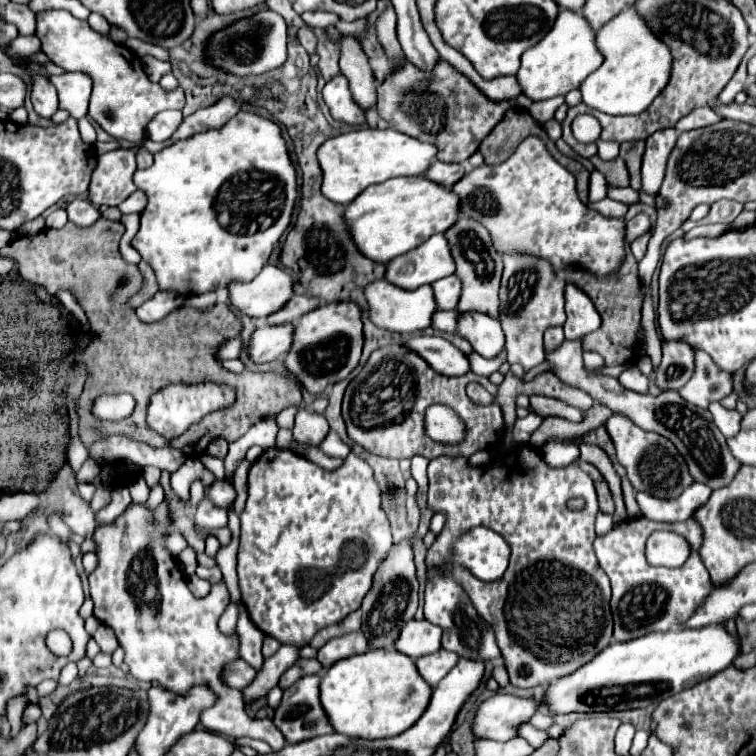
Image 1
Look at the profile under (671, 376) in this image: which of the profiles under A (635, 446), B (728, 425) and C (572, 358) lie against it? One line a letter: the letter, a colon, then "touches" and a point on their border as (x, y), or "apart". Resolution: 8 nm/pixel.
A: apart
B: apart
C: touches (670, 389)

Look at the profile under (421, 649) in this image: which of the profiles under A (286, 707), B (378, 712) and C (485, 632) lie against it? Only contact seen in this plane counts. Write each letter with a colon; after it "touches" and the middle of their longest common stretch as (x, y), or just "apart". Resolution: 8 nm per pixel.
A: apart
B: touches (404, 654)
C: touches (439, 627)

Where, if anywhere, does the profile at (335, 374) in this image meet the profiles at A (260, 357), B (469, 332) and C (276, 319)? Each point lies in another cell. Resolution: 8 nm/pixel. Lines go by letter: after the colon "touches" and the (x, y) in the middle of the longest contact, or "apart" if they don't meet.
A: touches (290, 343)
B: apart
C: touches (305, 313)

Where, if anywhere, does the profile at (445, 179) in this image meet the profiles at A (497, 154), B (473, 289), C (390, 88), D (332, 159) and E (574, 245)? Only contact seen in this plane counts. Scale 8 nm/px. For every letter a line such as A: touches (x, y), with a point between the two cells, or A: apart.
A: apart
B: apart
C: touches (448, 162)
D: touches (428, 167)
E: touches (459, 178)

